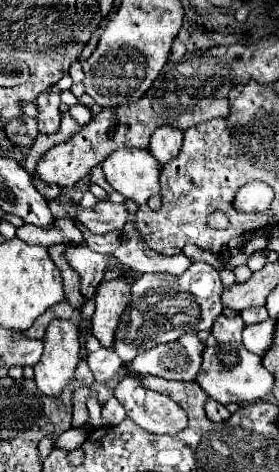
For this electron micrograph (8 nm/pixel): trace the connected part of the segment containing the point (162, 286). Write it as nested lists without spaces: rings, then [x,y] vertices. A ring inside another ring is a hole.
[[[194,262],[180,276],[168,272],[142,274],[132,284],[132,300],[118,324],[116,342],[114,342],[116,354],[122,358],[124,364],[130,364],[136,354],[150,350],[156,344],[174,342],[184,334],[210,330],[216,316],[222,314],[220,290],[222,290],[222,282],[218,278],[218,272],[206,262]],[[194,270],[204,270],[204,274]]]

